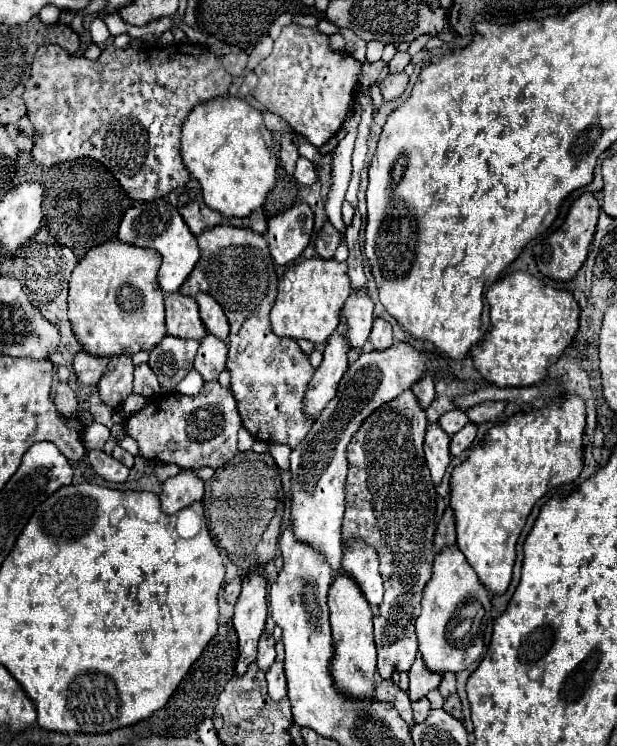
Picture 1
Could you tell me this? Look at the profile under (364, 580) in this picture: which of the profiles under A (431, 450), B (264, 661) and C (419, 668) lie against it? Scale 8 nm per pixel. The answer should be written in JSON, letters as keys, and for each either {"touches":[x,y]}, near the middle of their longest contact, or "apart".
{"A":"apart","B":"apart","C":"apart"}

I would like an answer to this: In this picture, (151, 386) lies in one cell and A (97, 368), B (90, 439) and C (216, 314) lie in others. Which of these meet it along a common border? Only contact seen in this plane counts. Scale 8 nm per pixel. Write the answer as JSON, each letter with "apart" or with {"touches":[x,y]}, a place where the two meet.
{"A":"apart","B":"apart","C":"apart"}

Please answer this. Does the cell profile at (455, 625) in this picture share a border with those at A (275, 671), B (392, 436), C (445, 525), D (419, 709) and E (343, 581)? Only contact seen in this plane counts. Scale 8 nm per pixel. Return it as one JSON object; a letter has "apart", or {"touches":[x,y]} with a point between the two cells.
{"A":"apart","B":{"touches":[420,603]},"C":{"touches":[444,546]},"D":"apart","E":"apart"}

